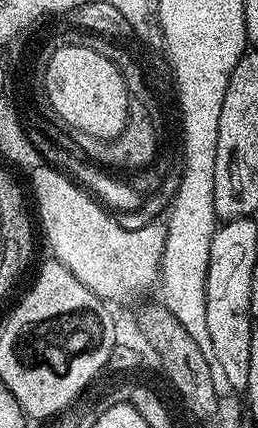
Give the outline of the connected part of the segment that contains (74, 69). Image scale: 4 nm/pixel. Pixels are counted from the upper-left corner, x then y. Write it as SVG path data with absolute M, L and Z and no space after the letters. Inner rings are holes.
M84 44L79 48L54 50L46 64L44 91L53 111L69 128L91 132L96 140L119 136L129 119L131 90L125 86L124 76L111 60Z

